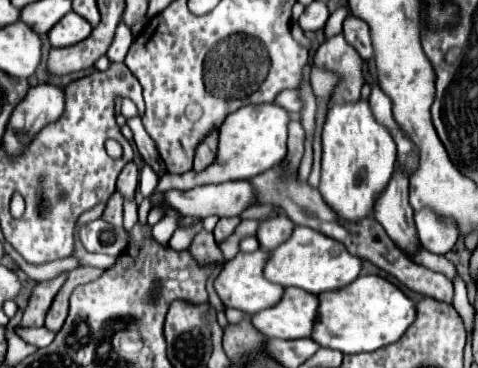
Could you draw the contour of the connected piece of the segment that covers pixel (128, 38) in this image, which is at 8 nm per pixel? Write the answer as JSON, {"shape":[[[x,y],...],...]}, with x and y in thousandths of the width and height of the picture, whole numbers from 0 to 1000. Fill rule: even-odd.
{"shape":[[[251,57],[251,68],[243,73],[243,95],[238,95],[234,128],[226,128],[226,139],[222,139],[222,155],[226,155],[230,166],[255,166],[255,160],[264,155],[268,133],[272,133],[276,111],[280,111],[280,101],[276,101],[268,68]]]}

